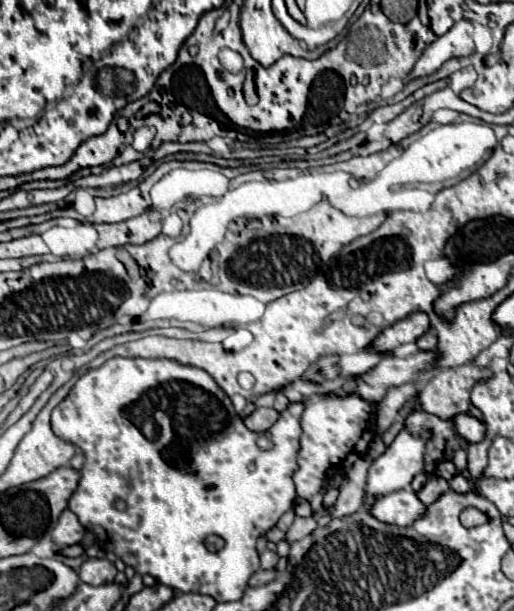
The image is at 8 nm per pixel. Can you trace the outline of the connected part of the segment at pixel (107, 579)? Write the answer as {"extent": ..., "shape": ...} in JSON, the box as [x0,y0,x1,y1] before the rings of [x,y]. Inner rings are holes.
{"extent":[79,559,115,587],"shape":[[[87,559],[79,569],[79,579],[87,585],[99,587],[105,583],[111,583],[115,579],[115,565],[107,559]]]}

